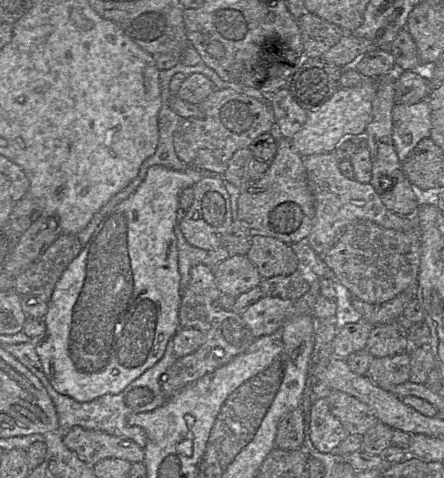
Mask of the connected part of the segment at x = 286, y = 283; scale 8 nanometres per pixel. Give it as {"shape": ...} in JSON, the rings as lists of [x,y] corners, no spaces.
{"shape":[[[298,271],[287,276],[275,276],[262,279],[259,287],[264,297],[278,297],[292,301],[304,296],[310,290],[309,283]]]}

